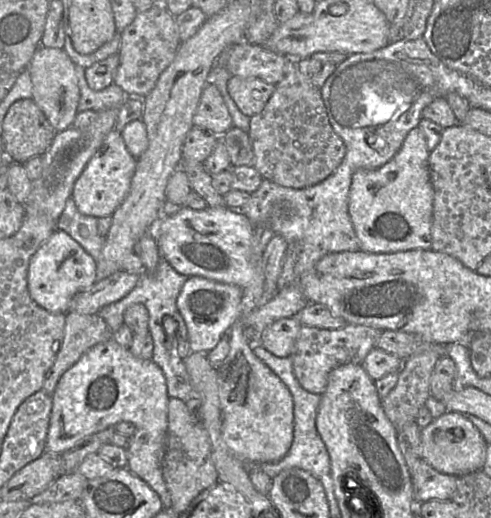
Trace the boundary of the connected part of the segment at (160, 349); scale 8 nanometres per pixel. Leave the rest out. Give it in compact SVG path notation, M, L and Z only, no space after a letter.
M162 256L154 272L143 273L137 286L124 298L100 309L99 315L104 319L112 333L124 324L124 313L133 304L142 304L148 311L148 327L153 340L152 360L164 373L169 398L181 400L190 411L194 421L201 422L201 401L194 389L183 360L177 354L179 325L186 325L177 309L178 295L188 277L178 273Z

